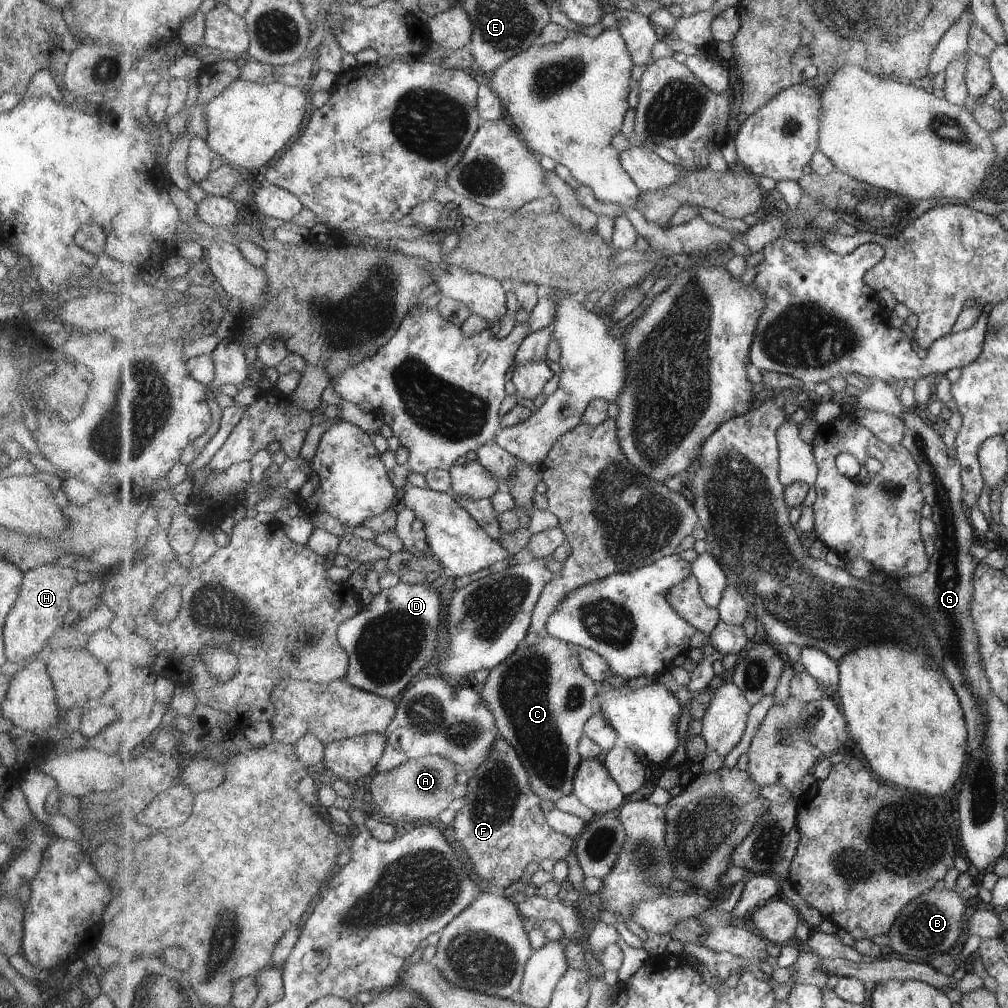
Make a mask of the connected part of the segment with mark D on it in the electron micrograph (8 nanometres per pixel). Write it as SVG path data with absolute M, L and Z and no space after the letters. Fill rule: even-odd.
M400 582L390 589L382 589L373 600L365 605L363 612L341 623L338 630L339 642L350 656L347 680L367 692L384 696L389 700L397 698L408 688L409 682L419 674L422 668L432 664L431 659L437 652L439 638L449 636L447 624L447 605L439 598L438 584L408 584Z

